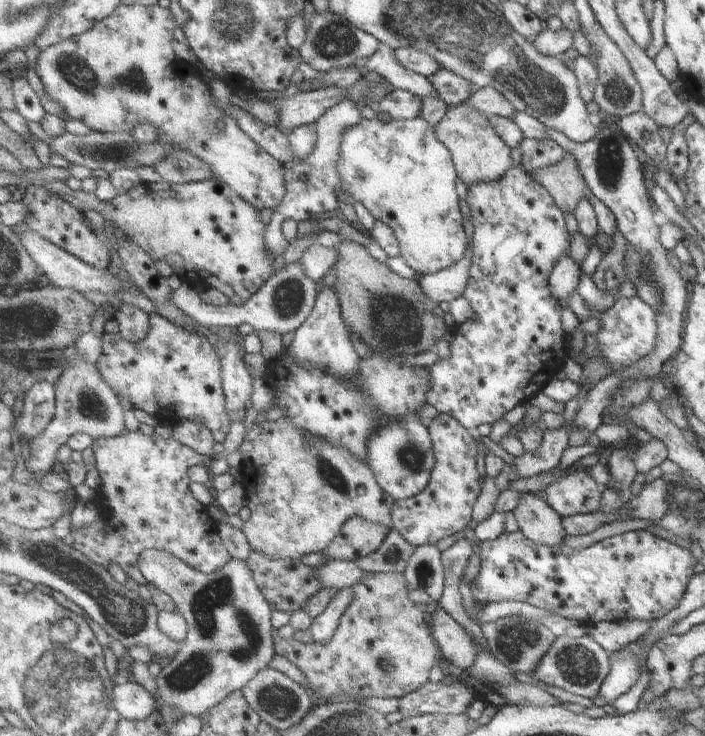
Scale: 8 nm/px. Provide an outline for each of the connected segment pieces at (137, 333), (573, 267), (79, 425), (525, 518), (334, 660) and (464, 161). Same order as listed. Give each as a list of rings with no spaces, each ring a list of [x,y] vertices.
[[[121,305],[115,314],[115,319],[120,325],[120,334],[129,343],[142,342],[149,337],[149,332],[152,330],[150,315],[132,305]]]
[[[565,252],[552,267],[549,289],[560,306],[566,306],[566,298],[577,290],[580,278],[579,266]]]
[[[67,358],[65,368],[61,372],[56,386],[56,416],[41,437],[29,442],[30,457],[25,462],[26,470],[37,480],[46,472],[50,472],[55,463],[55,456],[61,446],[69,442],[73,434],[86,434],[97,441],[102,437],[115,437],[126,428],[123,424],[123,412],[120,399],[116,393],[102,380],[96,362],[71,360]]]
[[[524,493],[520,496],[518,505],[513,510],[519,530],[527,538],[535,543],[549,547],[557,547],[561,544],[562,537],[565,536],[565,530],[561,526],[561,517],[549,507],[547,500],[539,498],[535,493]]]
[[[394,570],[367,572],[359,584],[351,586],[351,592],[353,599],[341,615],[331,640],[309,643],[275,634],[276,654],[296,665],[321,698],[400,699],[430,682],[431,668],[443,664],[430,625],[433,607],[413,604],[405,574]]]
[[[468,105],[451,106],[443,121],[434,130],[440,142],[451,152],[458,177],[467,185],[468,190],[483,182],[500,180],[517,166],[511,156],[511,148],[493,129],[492,116],[475,111]]]

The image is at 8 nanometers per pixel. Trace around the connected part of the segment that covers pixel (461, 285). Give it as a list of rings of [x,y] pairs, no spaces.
[[[469,246],[463,259],[454,266],[422,276],[418,284],[433,303],[445,307],[456,298],[464,296],[467,284],[470,282],[472,253],[472,247]]]

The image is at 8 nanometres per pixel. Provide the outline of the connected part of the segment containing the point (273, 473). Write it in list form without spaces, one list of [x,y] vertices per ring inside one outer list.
[[[280,418],[275,422],[253,424],[239,446],[239,451],[242,475],[253,480],[256,485],[255,494],[247,494],[250,519],[241,528],[252,550],[273,560],[301,562],[301,558],[307,554],[327,550],[344,528],[345,522],[351,518],[362,517],[392,528],[392,507],[397,501],[377,483],[373,470],[366,462],[346,447],[315,437],[298,428],[292,421]]]

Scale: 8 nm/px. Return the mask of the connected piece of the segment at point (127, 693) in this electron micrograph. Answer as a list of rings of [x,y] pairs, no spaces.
[[[133,680],[119,681],[113,696],[113,704],[127,720],[145,720],[158,709],[155,694]]]

